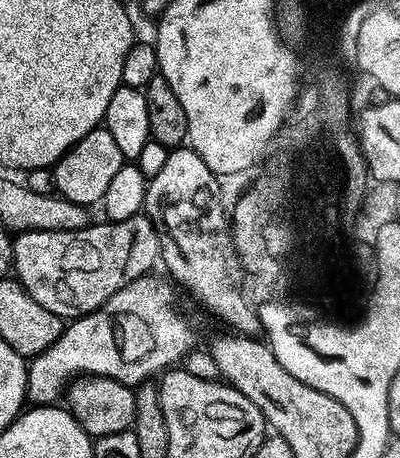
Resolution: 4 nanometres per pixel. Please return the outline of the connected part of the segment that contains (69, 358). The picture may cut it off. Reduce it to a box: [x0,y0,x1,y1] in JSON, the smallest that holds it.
[28,312,121,407]

